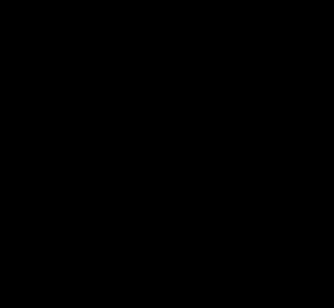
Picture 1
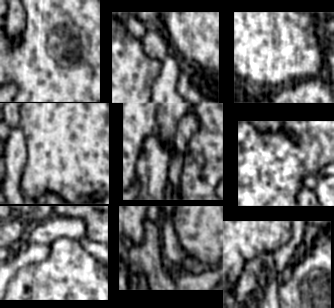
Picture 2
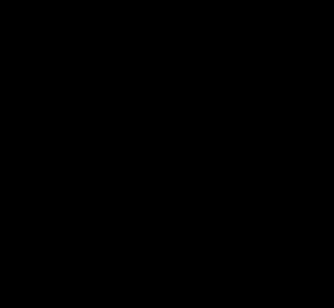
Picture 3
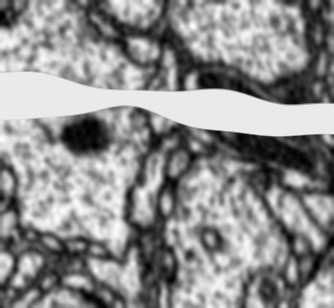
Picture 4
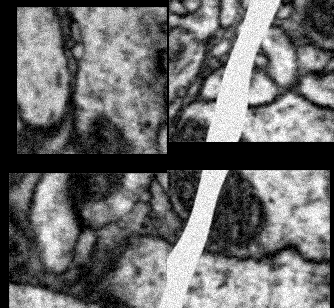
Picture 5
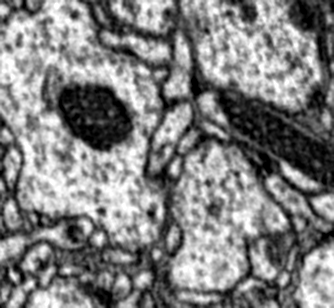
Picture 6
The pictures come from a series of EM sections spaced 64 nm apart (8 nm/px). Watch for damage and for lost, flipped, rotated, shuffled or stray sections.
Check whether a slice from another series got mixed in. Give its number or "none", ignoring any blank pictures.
5

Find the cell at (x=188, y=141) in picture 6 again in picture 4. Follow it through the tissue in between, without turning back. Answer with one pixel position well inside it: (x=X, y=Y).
(x=181, y=159)

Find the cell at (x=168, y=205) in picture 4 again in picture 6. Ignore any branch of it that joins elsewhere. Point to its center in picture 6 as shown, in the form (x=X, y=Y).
(x=175, y=168)

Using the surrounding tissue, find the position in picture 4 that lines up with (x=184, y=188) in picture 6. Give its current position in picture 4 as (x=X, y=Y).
(x=178, y=214)

